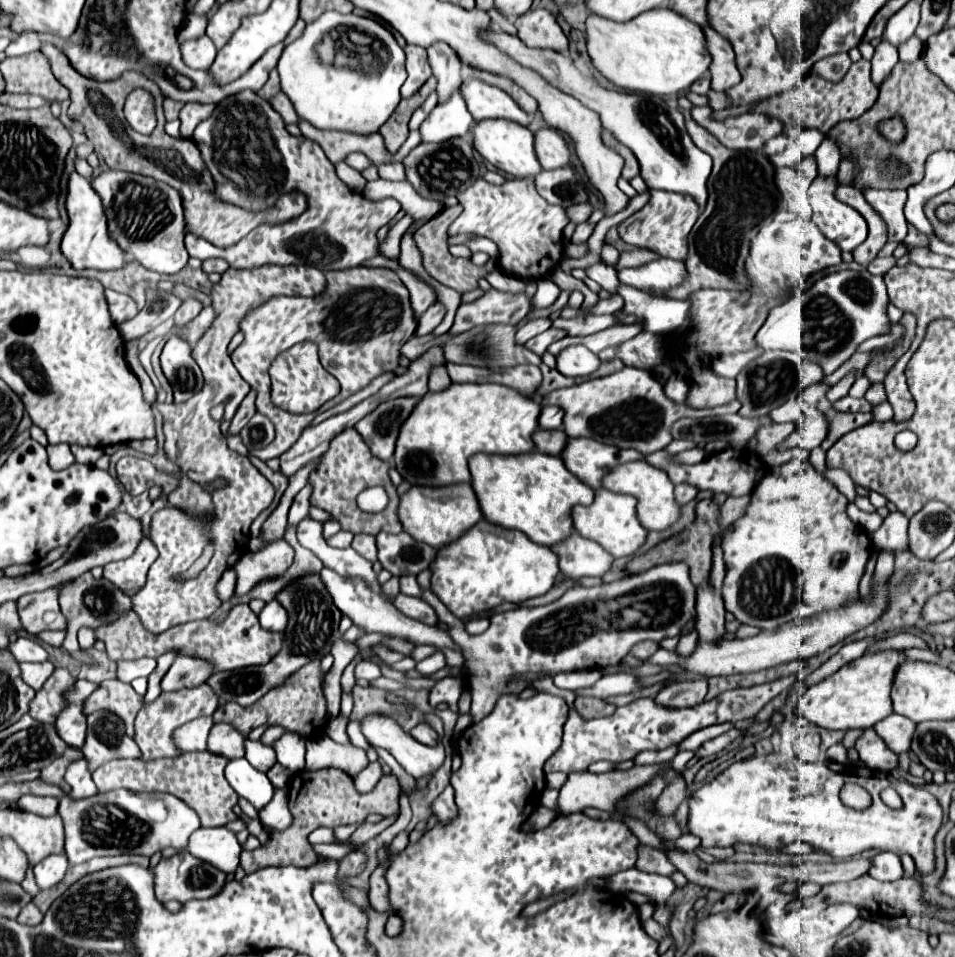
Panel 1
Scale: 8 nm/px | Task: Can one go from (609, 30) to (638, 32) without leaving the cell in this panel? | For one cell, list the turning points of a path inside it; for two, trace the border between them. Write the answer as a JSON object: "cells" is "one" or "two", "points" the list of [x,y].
{"cells":"one","points":[[624,35]]}

